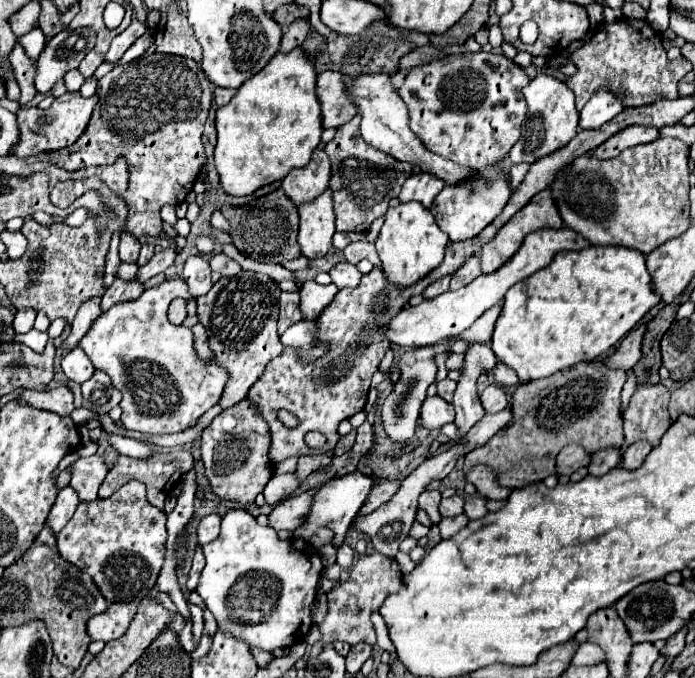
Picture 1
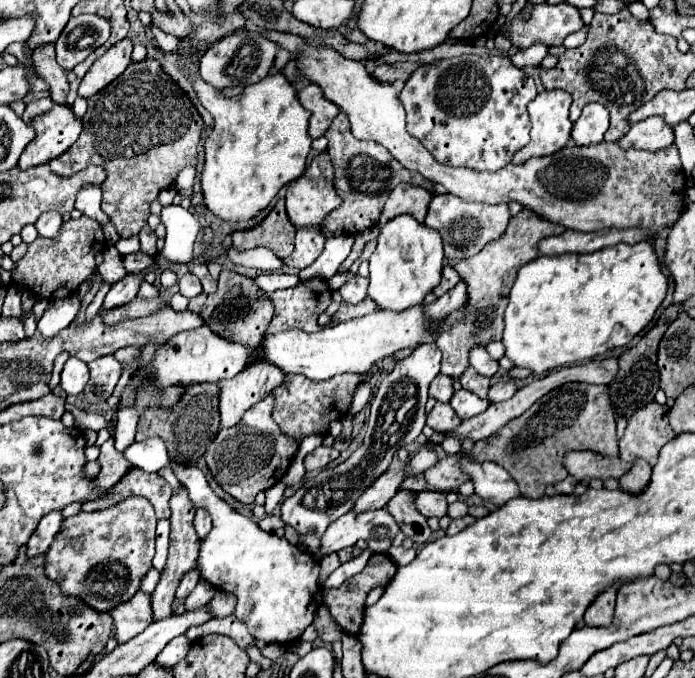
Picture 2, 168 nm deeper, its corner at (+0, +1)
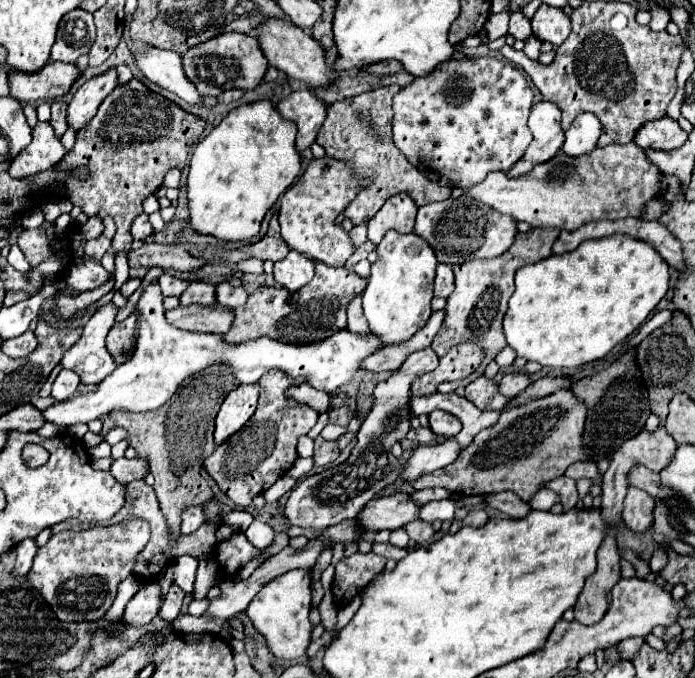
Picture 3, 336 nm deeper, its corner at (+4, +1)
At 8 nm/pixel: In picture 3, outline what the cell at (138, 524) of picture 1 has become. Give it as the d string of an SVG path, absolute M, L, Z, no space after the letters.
M123 520L113 526L93 526L89 530L63 530L53 534L45 546L39 548L29 570L31 584L43 594L59 620L81 622L99 620L111 608L117 586L133 574L137 554L149 542L149 528L145 520Z

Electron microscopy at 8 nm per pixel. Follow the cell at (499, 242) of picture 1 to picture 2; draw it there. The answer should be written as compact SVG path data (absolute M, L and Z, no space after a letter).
M523 208L517 216L511 218L507 232L503 234L503 240L491 242L487 248L483 248L479 254L467 260L459 260L455 264L455 270L459 272L461 280L467 284L467 304L465 304L465 316L445 326L445 330L435 340L437 348L442 352L441 373L459 379L461 374L469 366L469 350L475 346L487 346L493 340L501 340L503 336L503 312L507 308L509 290L513 286L517 270L539 258L539 242L547 236L563 234L565 228L557 224L547 224L543 218L535 216L531 210Z

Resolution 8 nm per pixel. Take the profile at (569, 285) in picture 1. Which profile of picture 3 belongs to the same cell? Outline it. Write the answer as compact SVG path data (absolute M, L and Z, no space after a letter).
M609 236L587 240L569 254L553 254L537 264L519 268L515 274L515 292L503 318L507 344L517 356L539 362L549 368L575 368L585 362L603 358L613 346L635 332L649 312L659 304L669 288L669 266L653 246L631 236Z

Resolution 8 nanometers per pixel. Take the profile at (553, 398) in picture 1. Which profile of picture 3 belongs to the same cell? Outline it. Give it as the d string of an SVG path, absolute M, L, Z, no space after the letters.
M559 390L525 406L505 410L497 424L481 430L475 440L461 450L455 462L411 484L415 490L441 486L457 494L513 490L521 500L529 502L543 484L563 476L569 464L591 456L591 448L583 448L585 416L587 410L571 396L571 390Z

